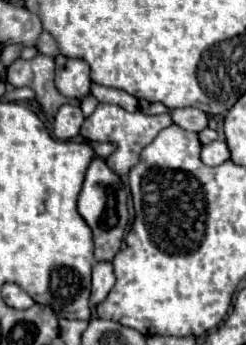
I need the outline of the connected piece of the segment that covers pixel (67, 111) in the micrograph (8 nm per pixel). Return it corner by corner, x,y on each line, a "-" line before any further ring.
63,105
53,121
53,133
57,139
73,139
79,135
79,127
83,123
83,113
79,107
71,107
71,105

